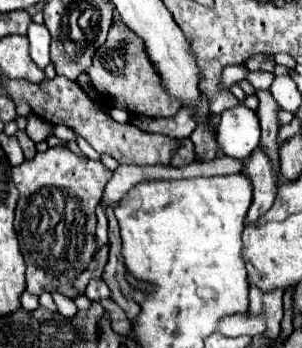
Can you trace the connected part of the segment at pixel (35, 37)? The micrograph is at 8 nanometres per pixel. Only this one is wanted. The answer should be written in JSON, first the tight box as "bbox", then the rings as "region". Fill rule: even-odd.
{"bbox":[28,22,50,68],"region":[[[32,22],[28,26],[28,40],[30,40],[30,56],[32,60],[44,68],[50,62],[50,32],[44,24]]]}

